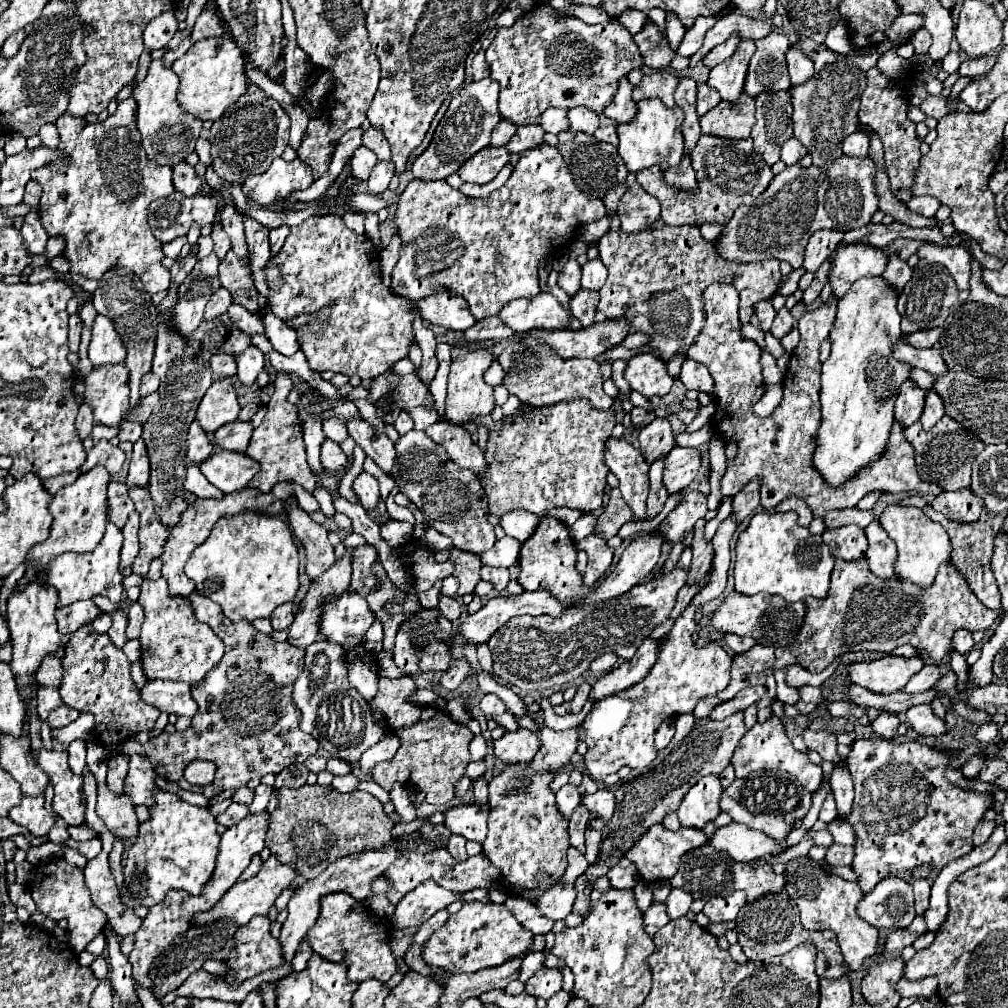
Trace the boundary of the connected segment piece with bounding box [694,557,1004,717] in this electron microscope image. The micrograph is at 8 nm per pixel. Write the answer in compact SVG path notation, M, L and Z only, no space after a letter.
M864 557L856 561L836 559L828 597L822 601L806 599L804 605L806 617L796 639L786 647L772 649L772 653L768 653L768 647L754 645L750 651L734 655L728 687L714 697L702 699L694 709L696 717L708 717L708 713L718 703L730 701L740 689L750 687L748 679L752 675L766 677L778 669L786 671L786 667L790 665L800 665L808 671L822 671L838 655L844 655L848 651L888 653L894 647L912 645L914 649L928 651L934 661L942 661L948 655L954 631L988 629L1004 613L1002 609L990 611L988 607L984 607L966 583L966 577L950 561L938 567L938 575L930 587L918 587L910 581L910 591L900 591L898 579L888 581L872 575Z

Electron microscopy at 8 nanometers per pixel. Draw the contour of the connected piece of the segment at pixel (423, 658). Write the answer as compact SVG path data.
M404 627L396 635L394 645L394 661L400 669L404 669L408 675L414 675L418 671L446 671L450 667L450 649L444 643L432 643L424 649L418 649L410 641L412 631L404 631Z

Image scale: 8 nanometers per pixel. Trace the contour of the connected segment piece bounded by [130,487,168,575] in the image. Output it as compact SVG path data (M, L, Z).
M130 487L130 499L134 501L136 511L140 513L140 553L132 563L132 567L134 567L134 573L146 575L150 569L150 563L164 553L168 531L156 519L154 505L146 487Z

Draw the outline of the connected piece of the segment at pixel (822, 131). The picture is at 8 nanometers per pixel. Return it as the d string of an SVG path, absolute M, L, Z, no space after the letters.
M818 47L810 53L814 61L814 75L802 85L790 87L794 137L808 147L814 165L832 165L842 155L842 141L858 131L860 97L866 89L864 71L852 61L852 55L840 55L828 47Z

